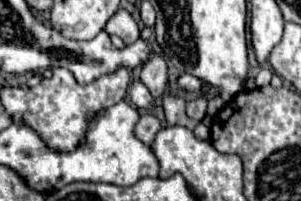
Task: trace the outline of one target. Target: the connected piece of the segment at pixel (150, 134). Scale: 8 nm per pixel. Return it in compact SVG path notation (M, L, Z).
M144 114L140 120L138 120L138 124L136 124L136 128L134 128L134 134L136 134L136 138L140 138L144 144L152 144L154 142L154 136L158 134L158 130L160 130L160 122L158 122L158 118L156 116L150 116L150 114Z

